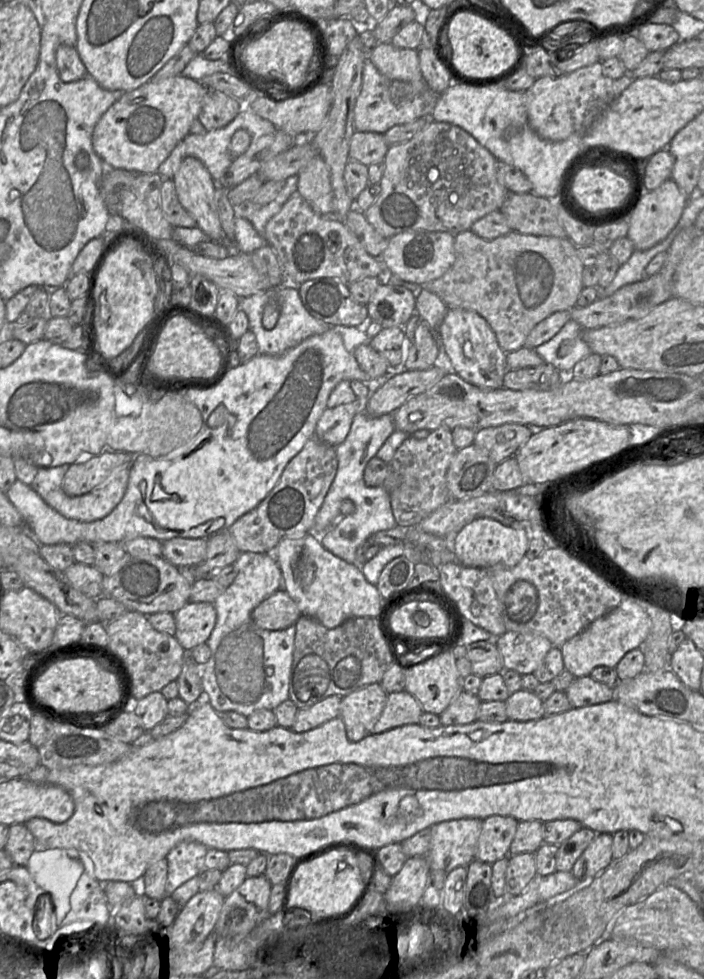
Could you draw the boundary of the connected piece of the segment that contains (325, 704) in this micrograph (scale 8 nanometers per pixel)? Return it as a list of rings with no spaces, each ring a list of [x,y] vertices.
[[[332,695],[309,708],[299,709],[291,729],[298,733],[306,732],[339,717],[342,698]]]

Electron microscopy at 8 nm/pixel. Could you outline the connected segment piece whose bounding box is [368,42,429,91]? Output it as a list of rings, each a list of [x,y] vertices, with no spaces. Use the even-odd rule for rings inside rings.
[[[379,43],[368,58],[384,76],[408,82],[418,91],[429,89],[419,66],[418,51],[397,48],[389,43]]]

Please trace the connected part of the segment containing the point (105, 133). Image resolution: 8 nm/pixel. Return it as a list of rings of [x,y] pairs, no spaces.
[[[183,75],[166,78],[159,82],[148,81],[135,90],[126,91],[97,122],[92,133],[92,146],[95,153],[108,168],[141,174],[156,173],[176,145],[190,133],[190,127],[198,118],[206,93],[207,87],[202,82]]]

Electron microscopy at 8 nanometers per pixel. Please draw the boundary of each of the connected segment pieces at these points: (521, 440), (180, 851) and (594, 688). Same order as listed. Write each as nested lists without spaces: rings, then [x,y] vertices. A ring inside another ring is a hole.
[[[503,424],[476,431],[474,444],[488,452],[488,456],[499,464],[512,457],[528,441],[533,429],[523,424]]]
[[[183,841],[167,854],[166,895],[171,895],[182,884],[205,870],[207,850],[208,847],[199,842]]]
[[[590,676],[575,678],[565,693],[572,707],[591,706],[614,699],[614,687],[597,682]]]

